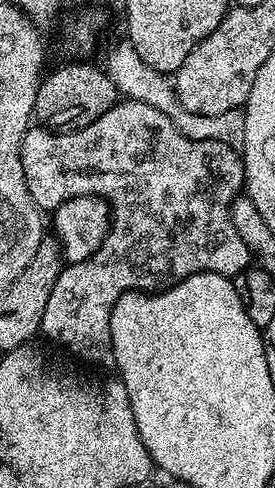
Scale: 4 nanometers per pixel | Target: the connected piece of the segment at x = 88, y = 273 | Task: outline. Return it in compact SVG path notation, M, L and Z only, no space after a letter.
M126 98L117 104L113 104L108 111L96 122L88 126L78 128L75 132L64 132L61 130L51 130L41 126L31 126L27 128L22 139L22 165L24 166L24 182L28 186L28 194L36 202L36 206L43 210L53 210L64 202L68 202L74 196L101 196L110 206L112 219L110 222L110 233L106 236L104 245L104 257L106 264L101 264L101 259L95 258L84 264L72 264L63 267L60 278L56 278L56 286L52 286L52 294L48 297L48 306L44 306L44 318L40 329L41 335L47 336L54 344L59 344L62 348L67 348L70 352L75 352L82 360L91 360L94 364L114 363L114 351L110 345L110 319L112 310L116 302L126 292L156 292L163 288L170 288L178 281L188 278L197 272L215 272L221 276L235 277L244 269L251 267L252 257L248 246L244 246L244 238L232 226L232 214L230 207L234 205L234 200L243 191L246 183L246 166L242 163L239 149L230 148L224 142L215 140L193 140L184 134L160 110L148 106L144 102Z

